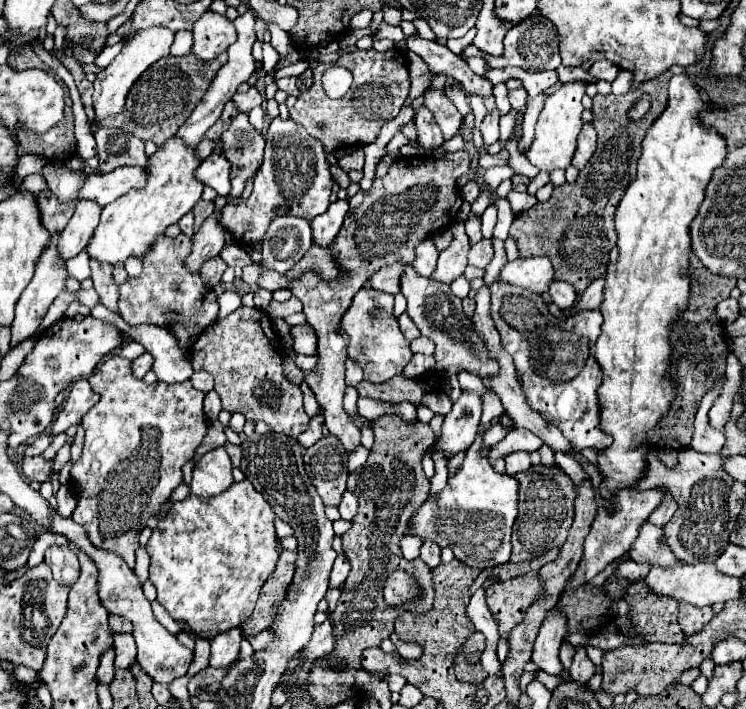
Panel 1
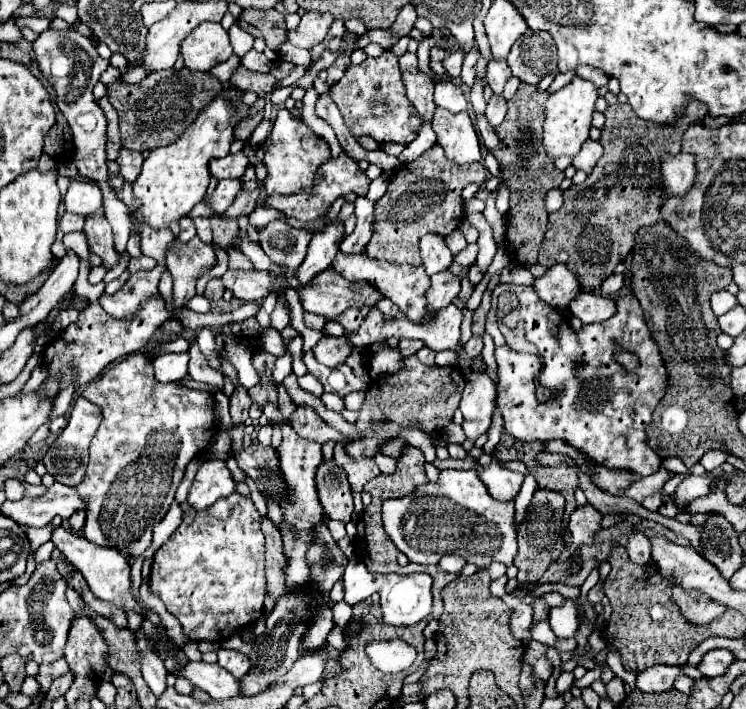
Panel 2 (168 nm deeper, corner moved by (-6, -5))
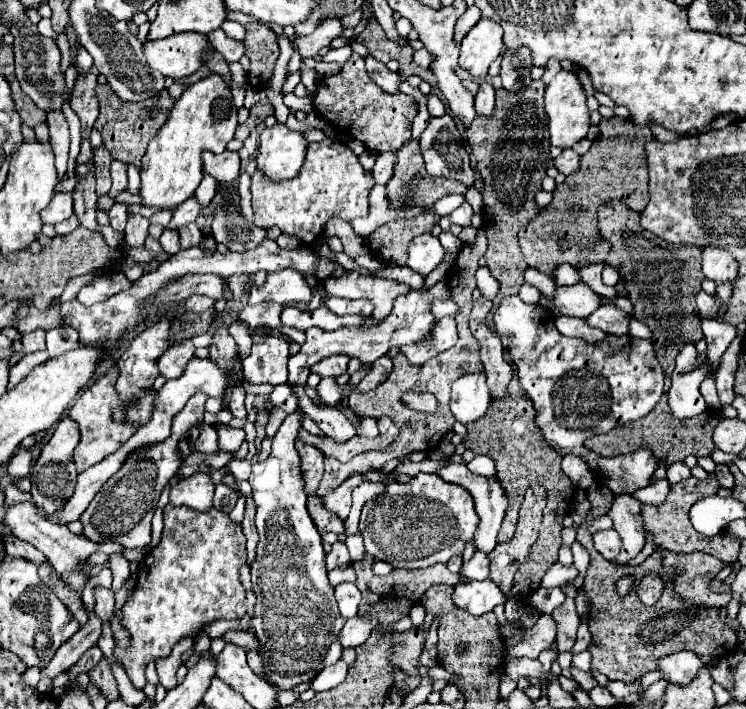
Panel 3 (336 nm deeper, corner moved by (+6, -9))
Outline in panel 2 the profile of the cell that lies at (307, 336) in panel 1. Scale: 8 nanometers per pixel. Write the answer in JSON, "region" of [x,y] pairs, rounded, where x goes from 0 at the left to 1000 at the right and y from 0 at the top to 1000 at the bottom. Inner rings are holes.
{"region":[[[434,474],[424,491],[421,491],[421,502],[429,513],[448,519],[464,511],[464,505],[472,499],[475,488],[466,485],[466,480],[461,480],[461,474],[450,477],[450,474]]]}

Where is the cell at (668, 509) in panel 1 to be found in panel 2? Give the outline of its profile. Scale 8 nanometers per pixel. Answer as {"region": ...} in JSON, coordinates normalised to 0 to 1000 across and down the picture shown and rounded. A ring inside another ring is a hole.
{"region":[[[946,666],[944,671],[930,671],[925,669],[922,674],[917,674],[912,680],[912,685],[906,688],[903,694],[903,702],[909,711],[917,711],[917,708],[928,708],[930,702],[938,702],[938,700],[946,700],[949,697],[949,688],[952,688],[952,680],[954,680],[954,671],[962,671],[965,666]]]}

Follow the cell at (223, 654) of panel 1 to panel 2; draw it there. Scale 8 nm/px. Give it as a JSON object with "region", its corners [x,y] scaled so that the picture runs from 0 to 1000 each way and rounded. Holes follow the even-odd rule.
{"region":[[[295,914],[292,917],[292,937],[306,945],[314,956],[324,956],[332,951],[332,942],[338,939],[335,937],[335,928],[319,917],[306,917],[306,914]]]}

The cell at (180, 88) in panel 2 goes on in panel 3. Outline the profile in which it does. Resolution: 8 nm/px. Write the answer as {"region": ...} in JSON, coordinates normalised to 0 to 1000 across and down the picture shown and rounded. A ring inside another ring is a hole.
{"region":[[[129,118],[126,130],[129,130],[131,147],[134,147],[134,161],[131,161],[131,169],[126,178],[137,186],[139,206],[145,209],[145,214],[150,217],[153,226],[161,226],[166,231],[177,228],[177,231],[188,234],[188,220],[193,220],[198,200],[223,175],[225,161],[231,158],[236,141],[225,133],[225,127],[217,127],[214,133],[201,135],[188,144],[169,144],[169,141],[161,141],[161,135],[155,135],[155,130],[150,130],[147,118]]]}

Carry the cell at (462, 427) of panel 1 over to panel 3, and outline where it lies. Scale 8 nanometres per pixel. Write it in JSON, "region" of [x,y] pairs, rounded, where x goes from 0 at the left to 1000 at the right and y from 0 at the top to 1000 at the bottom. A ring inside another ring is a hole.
{"region":[[[622,528],[606,542],[603,578],[609,590],[622,601],[646,590],[657,567],[660,561],[649,528]]]}

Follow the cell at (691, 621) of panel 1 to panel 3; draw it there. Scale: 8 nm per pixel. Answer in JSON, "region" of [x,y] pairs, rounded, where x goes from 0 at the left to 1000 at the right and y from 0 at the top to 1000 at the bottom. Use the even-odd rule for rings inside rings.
{"region":[[[881,772],[887,779],[890,801],[906,798],[909,810],[903,815],[903,835],[933,855],[941,858],[968,858],[979,849],[979,838],[957,838],[952,832],[952,818],[973,798],[968,790],[944,781],[944,779],[895,779]]]}

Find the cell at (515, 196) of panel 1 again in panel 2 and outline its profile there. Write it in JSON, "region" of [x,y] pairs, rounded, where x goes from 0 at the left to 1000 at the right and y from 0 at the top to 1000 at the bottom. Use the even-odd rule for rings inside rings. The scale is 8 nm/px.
{"region":[[[740,265],[737,276],[732,276],[732,296],[743,299],[753,291],[753,268],[751,265]]]}

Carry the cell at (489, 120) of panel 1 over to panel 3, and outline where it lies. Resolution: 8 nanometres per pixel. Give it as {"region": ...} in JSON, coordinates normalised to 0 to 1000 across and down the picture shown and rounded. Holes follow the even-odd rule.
{"region":[[[649,116],[649,118],[643,121],[643,127],[641,127],[638,135],[635,135],[635,152],[638,152],[638,158],[646,161],[646,164],[660,164],[662,152],[665,152],[660,118]]]}

